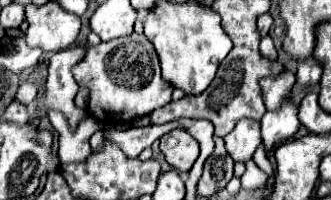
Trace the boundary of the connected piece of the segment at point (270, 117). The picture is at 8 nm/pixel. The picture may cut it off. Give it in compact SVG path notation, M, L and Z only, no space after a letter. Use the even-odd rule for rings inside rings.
M292 92L278 110L268 110L262 116L262 142L266 150L272 150L280 142L292 138L300 128L298 106L292 102Z

